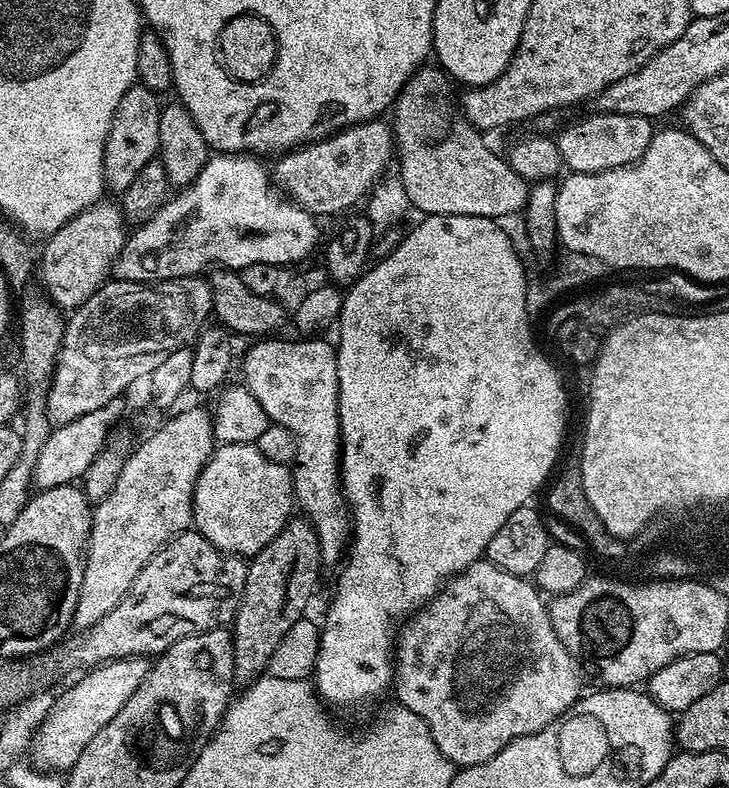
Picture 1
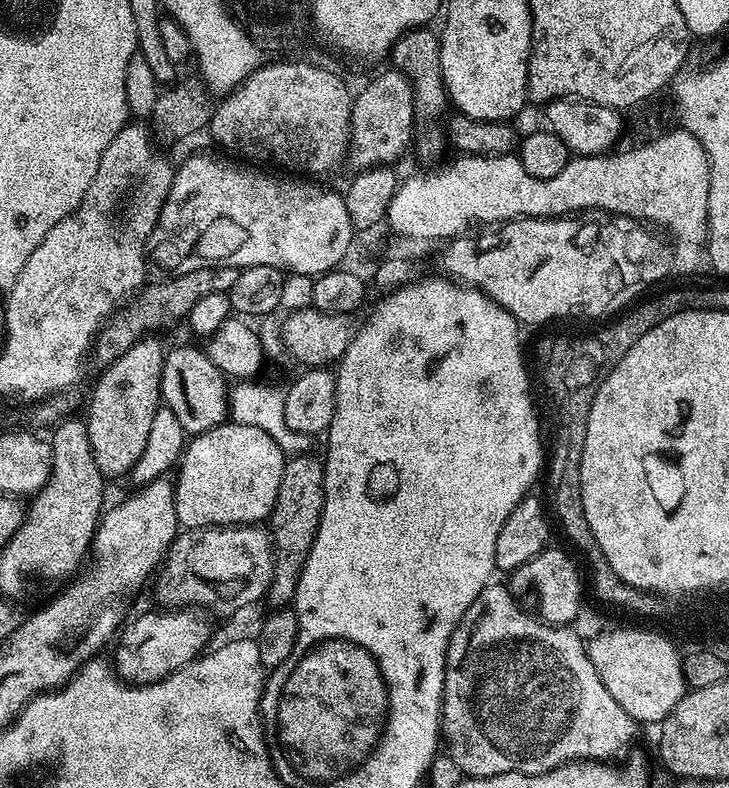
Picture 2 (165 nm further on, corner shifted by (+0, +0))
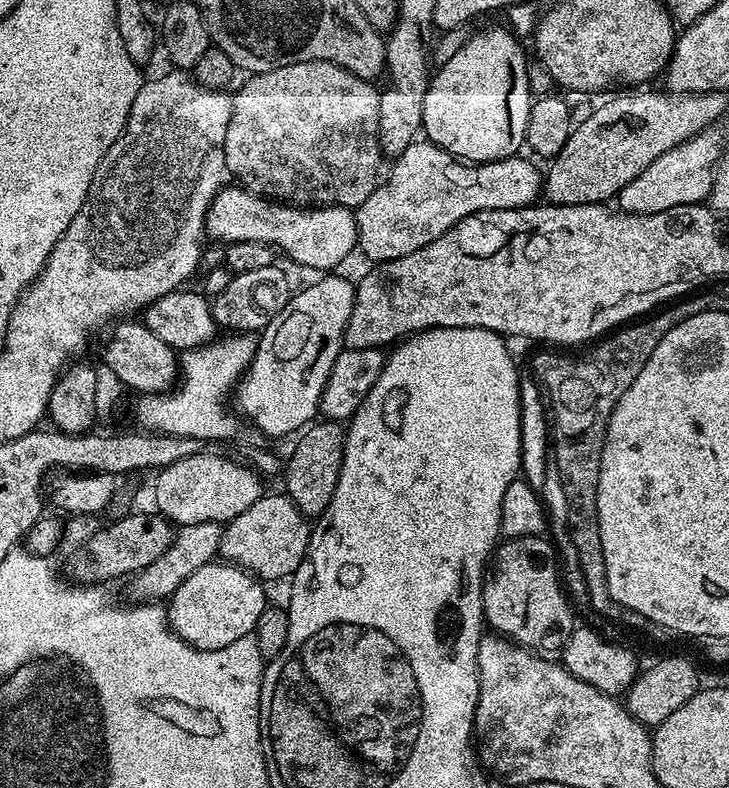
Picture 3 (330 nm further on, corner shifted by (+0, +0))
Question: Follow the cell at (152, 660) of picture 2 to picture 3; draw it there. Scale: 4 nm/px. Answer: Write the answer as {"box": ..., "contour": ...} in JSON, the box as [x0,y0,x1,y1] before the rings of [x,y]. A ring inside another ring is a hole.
{"box":[167,564,270,650],"contour":[[[204,564],[186,578],[167,601],[168,623],[173,632],[198,650],[222,650],[222,646],[230,646],[230,642],[255,633],[262,610],[270,604],[263,587],[257,577],[239,564]]]}

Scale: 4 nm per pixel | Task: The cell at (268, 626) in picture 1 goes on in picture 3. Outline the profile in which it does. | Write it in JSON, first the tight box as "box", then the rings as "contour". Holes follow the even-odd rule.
{"box":[282,419,345,518],"contour":[[[321,419],[307,425],[299,433],[300,441],[293,446],[292,457],[286,460],[282,481],[283,491],[292,499],[294,506],[298,506],[303,516],[319,518],[326,506],[330,506],[330,498],[334,498],[334,486],[338,486],[338,474],[342,466],[345,431],[343,423]]]}

